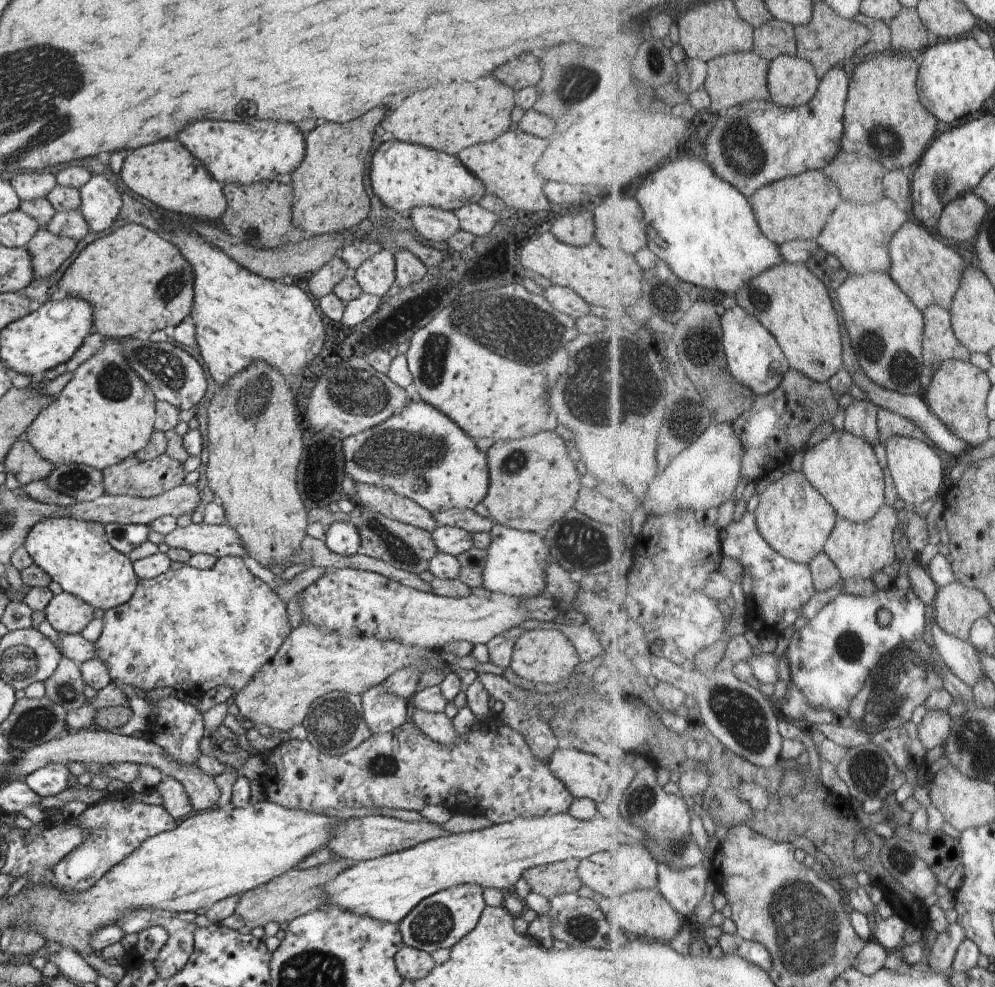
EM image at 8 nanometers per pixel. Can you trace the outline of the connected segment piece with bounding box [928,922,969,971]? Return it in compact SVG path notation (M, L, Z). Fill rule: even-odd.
M952 923L948 930L937 937L930 949L931 954L928 958L930 966L936 971L953 969L958 952L967 939L969 939L967 929L963 924Z

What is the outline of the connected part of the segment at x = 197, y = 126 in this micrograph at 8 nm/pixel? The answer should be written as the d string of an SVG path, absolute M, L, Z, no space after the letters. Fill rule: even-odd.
M196 120L192 130L178 134L182 144L206 167L206 170L221 184L254 184L276 179L278 174L290 174L296 170L304 158L304 136L294 124L284 124L276 120L256 120L256 122L216 122L216 120Z

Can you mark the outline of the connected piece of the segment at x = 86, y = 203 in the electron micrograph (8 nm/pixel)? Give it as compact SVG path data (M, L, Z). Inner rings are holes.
M97 174L79 188L79 191L81 194L79 210L90 230L94 232L108 230L122 210L121 194L108 182L105 175Z

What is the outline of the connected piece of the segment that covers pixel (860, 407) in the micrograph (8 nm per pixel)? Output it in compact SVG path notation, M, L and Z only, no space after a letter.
M869 400L854 402L846 410L847 420L845 430L866 438L872 444L883 443L879 413L881 408L877 403Z

